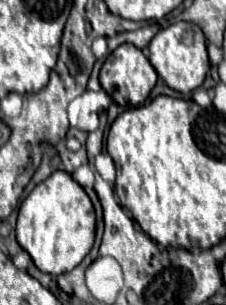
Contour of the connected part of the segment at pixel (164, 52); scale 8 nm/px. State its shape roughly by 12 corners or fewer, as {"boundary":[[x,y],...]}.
{"boundary":[[173,23],[149,43],[149,61],[175,91],[201,87],[207,41]]}

